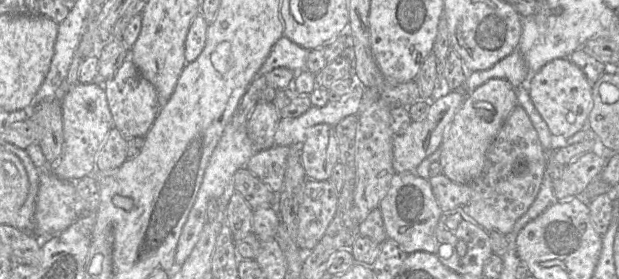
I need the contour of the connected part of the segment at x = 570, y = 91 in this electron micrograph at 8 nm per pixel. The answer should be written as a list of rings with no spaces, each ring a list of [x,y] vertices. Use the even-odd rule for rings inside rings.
[[[556,58],[531,74],[526,83],[530,98],[555,139],[568,139],[584,129],[592,103],[592,84],[569,58]]]

